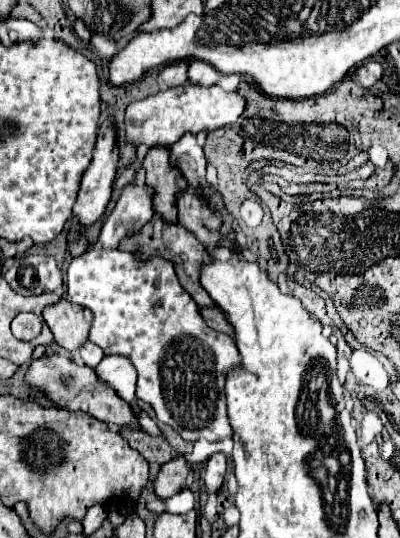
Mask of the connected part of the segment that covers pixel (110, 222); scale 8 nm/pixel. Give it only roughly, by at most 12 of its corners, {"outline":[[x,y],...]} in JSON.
{"outline":[[124,187],[102,225],[102,249],[118,249],[152,219],[148,187]]}

